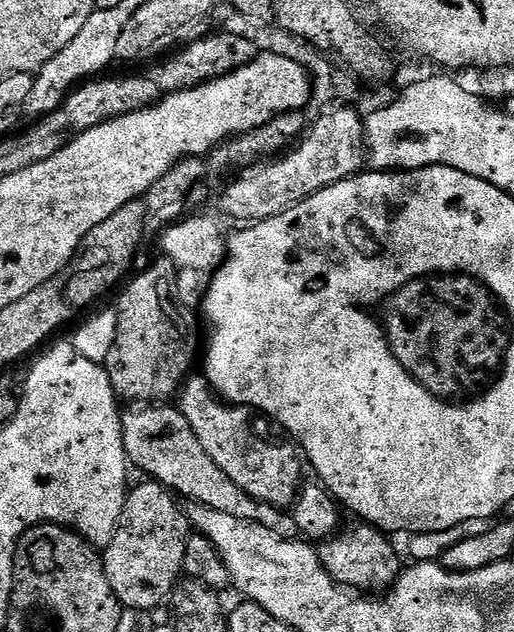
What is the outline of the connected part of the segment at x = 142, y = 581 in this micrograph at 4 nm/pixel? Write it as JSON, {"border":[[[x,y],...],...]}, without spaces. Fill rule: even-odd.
{"border":[[[144,480],[141,486],[133,485],[129,489],[120,517],[120,527],[114,532],[110,544],[102,550],[106,580],[110,580],[110,588],[114,588],[114,596],[118,596],[121,607],[128,609],[129,606],[132,610],[151,612],[157,607],[163,607],[171,599],[173,590],[182,578],[182,556],[186,556],[186,540],[190,533],[185,507],[179,504],[177,495],[161,482]]]}

